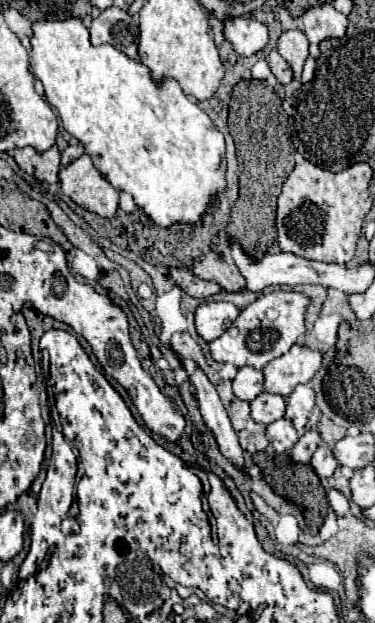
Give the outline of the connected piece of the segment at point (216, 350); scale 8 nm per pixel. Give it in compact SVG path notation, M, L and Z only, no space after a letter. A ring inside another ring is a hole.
M268 292L258 298L254 304L244 308L236 322L216 340L208 344L210 354L216 362L228 362L236 368L252 366L262 370L270 360L288 352L296 342L304 336L304 310L308 306L308 298L300 292Z

